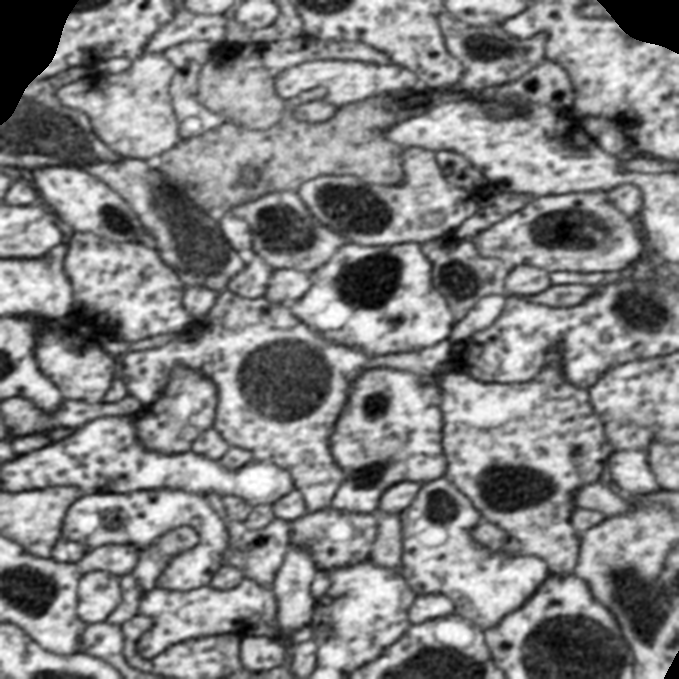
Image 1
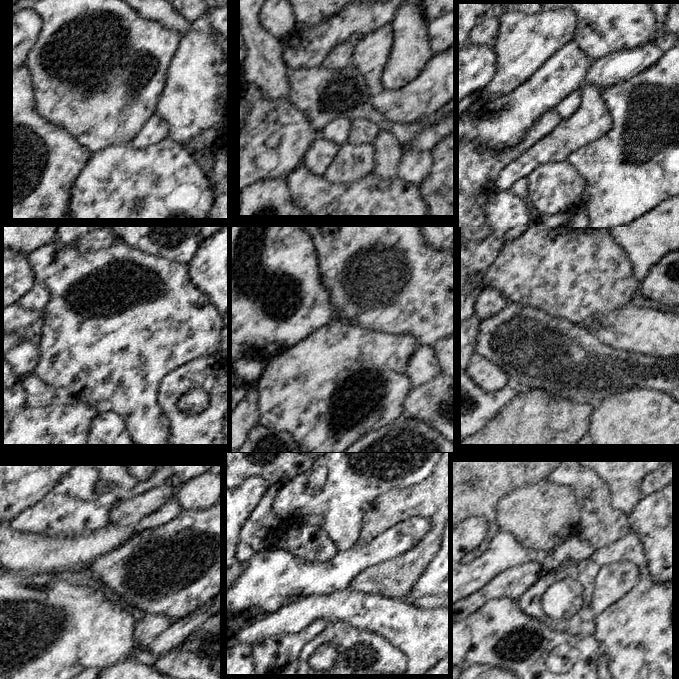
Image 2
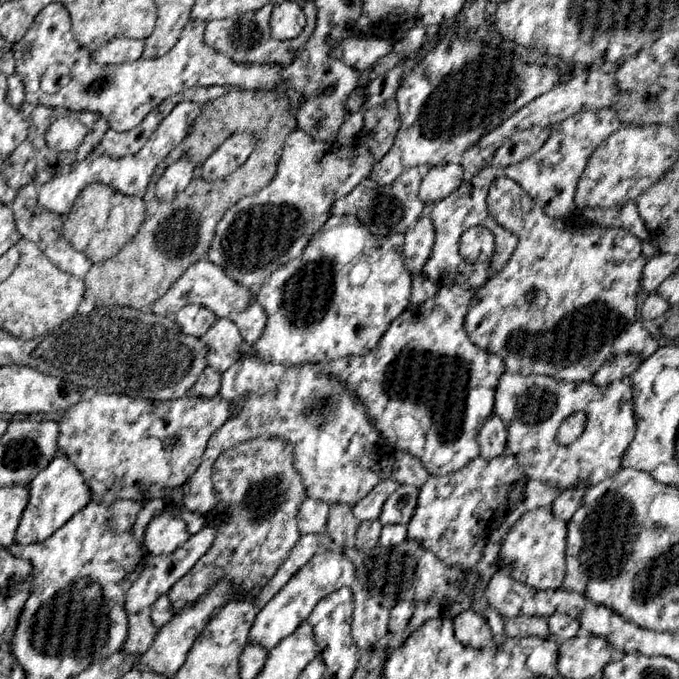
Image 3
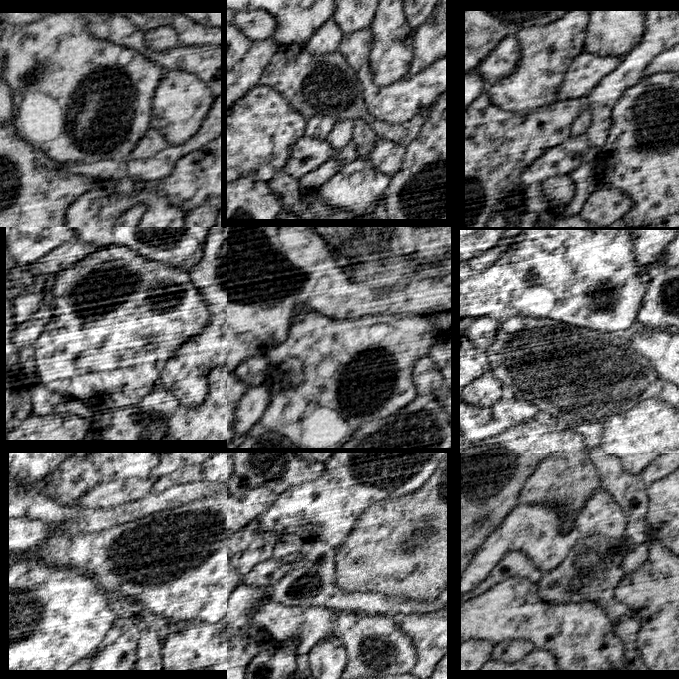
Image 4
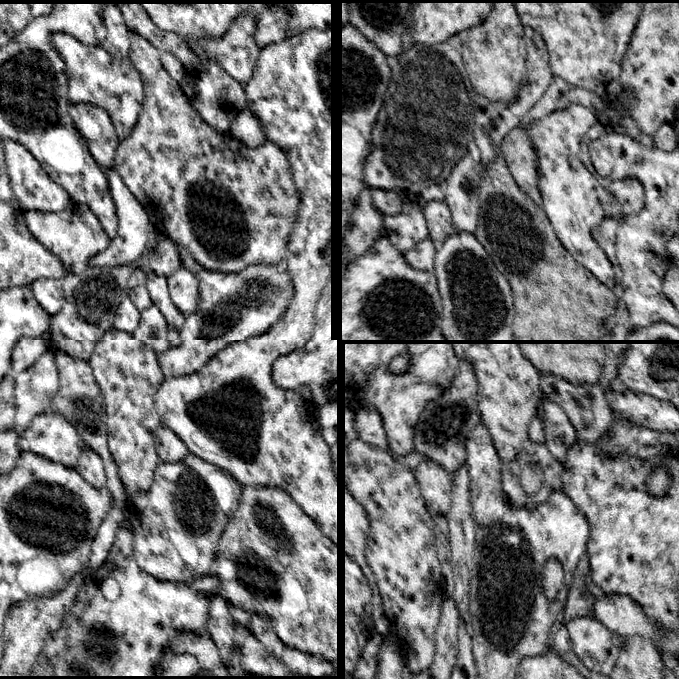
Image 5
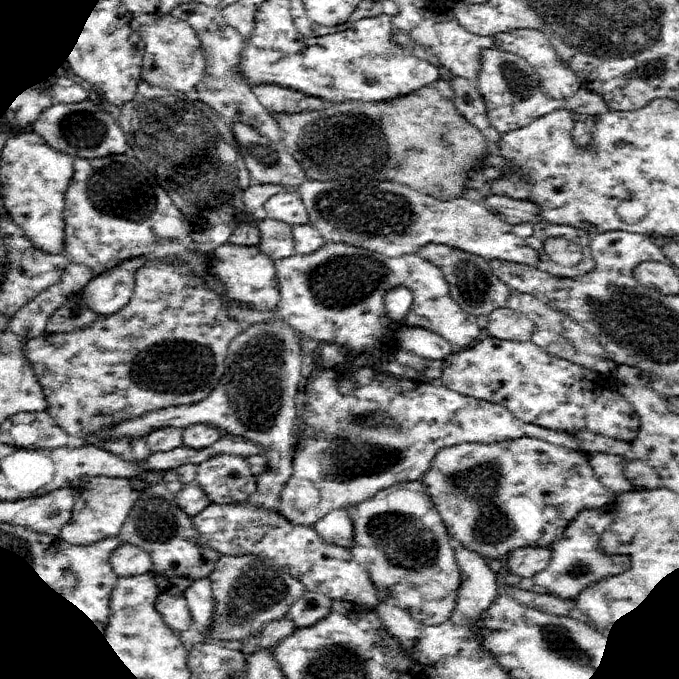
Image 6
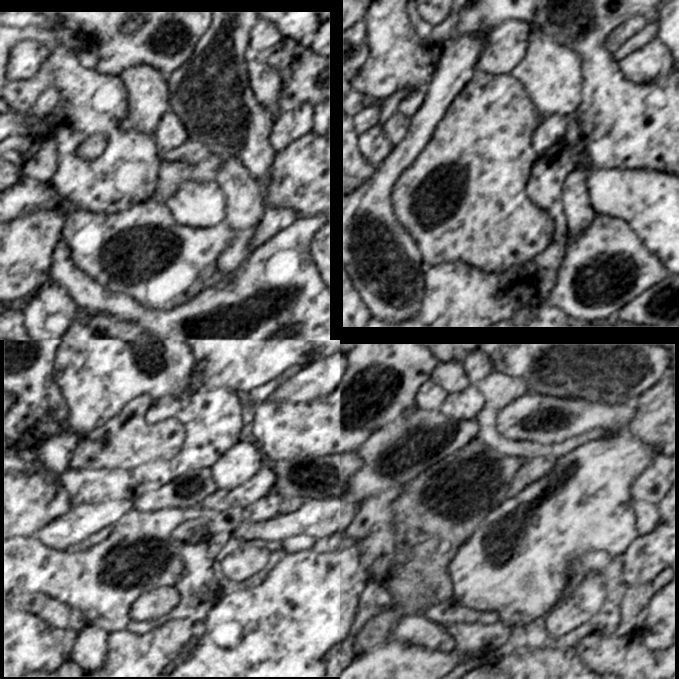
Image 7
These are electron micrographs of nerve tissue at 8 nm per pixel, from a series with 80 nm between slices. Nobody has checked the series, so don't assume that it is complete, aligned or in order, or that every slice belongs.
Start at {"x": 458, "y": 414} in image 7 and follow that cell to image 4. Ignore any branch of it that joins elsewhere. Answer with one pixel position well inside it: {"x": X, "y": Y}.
{"x": 484, "y": 392}

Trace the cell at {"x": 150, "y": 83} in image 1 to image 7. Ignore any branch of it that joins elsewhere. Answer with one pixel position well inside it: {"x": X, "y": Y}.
{"x": 661, "y": 423}

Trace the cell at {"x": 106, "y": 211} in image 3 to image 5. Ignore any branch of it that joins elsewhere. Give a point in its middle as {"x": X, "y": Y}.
{"x": 521, "y": 156}

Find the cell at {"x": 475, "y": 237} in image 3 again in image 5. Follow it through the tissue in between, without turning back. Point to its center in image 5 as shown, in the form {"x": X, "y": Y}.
{"x": 311, "y": 93}

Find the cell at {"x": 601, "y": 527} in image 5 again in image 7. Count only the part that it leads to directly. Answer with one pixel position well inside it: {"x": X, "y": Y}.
{"x": 310, "y": 601}

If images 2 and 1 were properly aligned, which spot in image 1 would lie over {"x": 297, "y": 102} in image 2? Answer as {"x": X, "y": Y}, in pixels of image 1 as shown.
{"x": 280, "y": 565}

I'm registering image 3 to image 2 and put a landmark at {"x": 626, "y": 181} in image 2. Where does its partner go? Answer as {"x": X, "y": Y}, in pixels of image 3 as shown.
{"x": 93, "y": 550}

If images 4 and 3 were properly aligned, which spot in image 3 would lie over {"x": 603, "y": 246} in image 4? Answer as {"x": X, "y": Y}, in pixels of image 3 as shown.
{"x": 104, "y": 482}

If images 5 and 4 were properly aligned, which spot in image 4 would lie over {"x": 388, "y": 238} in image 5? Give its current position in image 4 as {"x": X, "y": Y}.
{"x": 441, "y": 342}

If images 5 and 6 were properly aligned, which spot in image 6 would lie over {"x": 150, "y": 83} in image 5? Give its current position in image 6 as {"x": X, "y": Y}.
{"x": 26, "y": 360}

